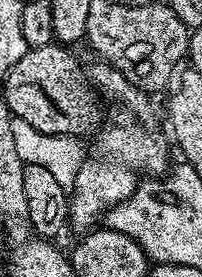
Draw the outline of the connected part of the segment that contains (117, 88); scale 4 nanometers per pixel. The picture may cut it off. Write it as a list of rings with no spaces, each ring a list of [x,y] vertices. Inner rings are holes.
[[[96,60],[92,67],[89,65],[86,73],[93,87],[101,95],[113,94],[120,101],[120,107],[116,110],[116,122],[110,123],[108,127],[105,125],[95,135],[96,143],[90,146],[91,156],[85,157],[82,168],[78,168],[76,183],[70,191],[68,220],[71,229],[80,230],[79,232],[93,229],[112,207],[134,193],[138,185],[136,173],[139,170],[145,170],[145,175],[148,176],[160,176],[170,166],[169,143],[166,138],[164,143],[159,128],[152,123],[152,118],[148,115],[149,95],[130,84],[126,76],[122,76],[122,72],[118,72],[103,60]]]

